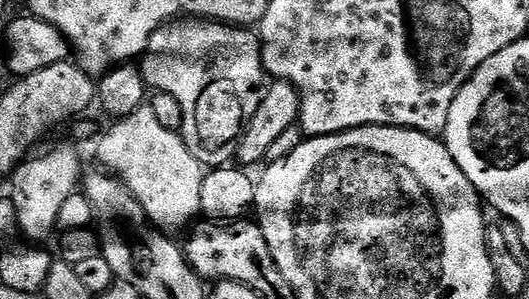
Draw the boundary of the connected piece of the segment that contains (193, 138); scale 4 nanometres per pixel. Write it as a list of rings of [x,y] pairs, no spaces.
[[[194,16],[188,17],[186,20],[172,20],[153,32],[153,36],[147,45],[147,51],[141,56],[141,69],[143,78],[152,91],[174,96],[177,99],[177,104],[181,104],[181,112],[183,113],[183,129],[181,131],[183,142],[189,148],[189,152],[193,152],[193,156],[199,162],[200,167],[222,168],[228,165],[236,157],[239,139],[246,132],[247,125],[253,120],[257,108],[263,103],[263,95],[265,93],[265,81],[263,82],[263,78],[265,79],[265,71],[263,69],[263,52],[258,37],[250,29],[233,26],[225,22],[204,20]]]

